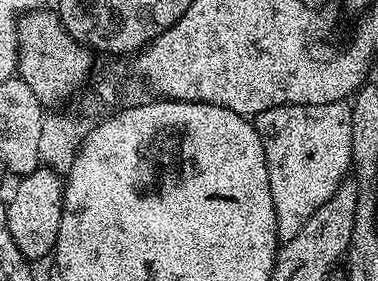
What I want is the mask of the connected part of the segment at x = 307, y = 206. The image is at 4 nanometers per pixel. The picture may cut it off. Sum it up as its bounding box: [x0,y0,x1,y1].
[253,100,353,240]

